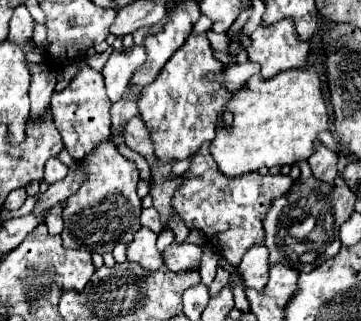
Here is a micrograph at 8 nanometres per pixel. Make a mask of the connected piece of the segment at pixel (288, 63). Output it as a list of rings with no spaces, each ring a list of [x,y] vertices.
[[[290,17],[270,27],[260,25],[250,37],[252,47],[248,47],[248,59],[260,63],[260,79],[272,79],[278,71],[306,67],[310,45],[298,41]]]

